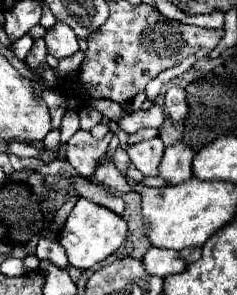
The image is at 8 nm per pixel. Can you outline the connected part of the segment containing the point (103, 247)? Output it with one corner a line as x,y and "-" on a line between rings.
79,198
61,228
59,242
69,256
69,264
85,270
85,268
91,268
93,264
105,260
109,254
113,254
123,244
125,234
127,234
127,224
121,216
117,216
115,212
111,212
95,202

